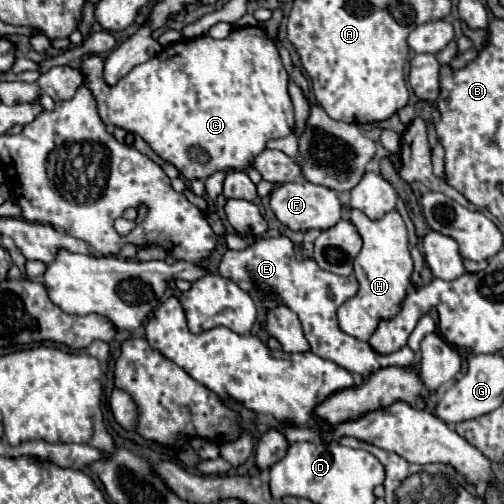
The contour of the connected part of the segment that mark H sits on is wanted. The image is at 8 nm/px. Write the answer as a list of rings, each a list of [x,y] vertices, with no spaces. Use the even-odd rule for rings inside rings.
[[[351,210],[349,216],[363,238],[363,248],[357,254],[355,268],[353,268],[353,274],[359,282],[359,290],[353,298],[341,304],[337,316],[339,316],[339,326],[345,334],[357,340],[369,340],[381,320],[391,320],[399,312],[401,302],[405,300],[411,288],[413,260],[409,254],[407,228],[397,210],[391,210],[389,214],[385,214],[385,218],[375,222],[369,220],[359,210]]]

